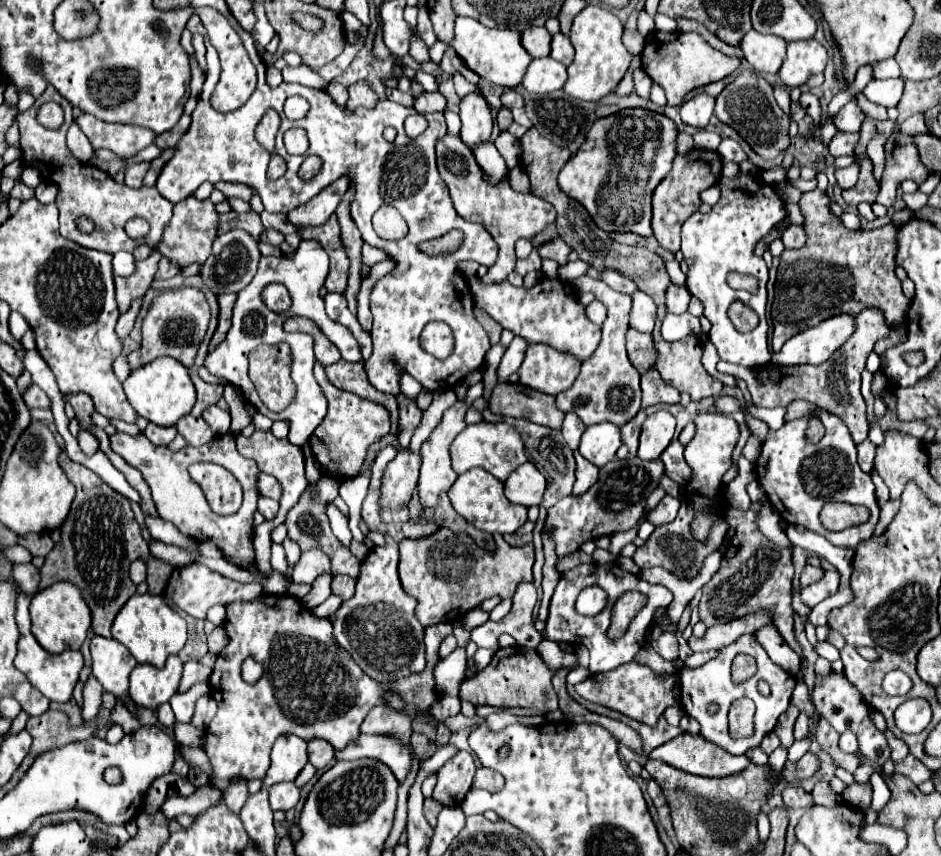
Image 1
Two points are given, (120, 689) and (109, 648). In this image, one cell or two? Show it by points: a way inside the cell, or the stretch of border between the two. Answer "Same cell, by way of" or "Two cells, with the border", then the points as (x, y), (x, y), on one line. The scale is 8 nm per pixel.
Same cell, by way of (118, 668)

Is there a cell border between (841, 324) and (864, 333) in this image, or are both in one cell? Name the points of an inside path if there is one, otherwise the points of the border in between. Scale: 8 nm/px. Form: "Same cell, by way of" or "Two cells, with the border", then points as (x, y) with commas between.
Two cells, with the border (771, 362), (774, 365), (781, 366), (824, 364), (848, 340), (848, 337), (851, 337), (851, 334), (854, 332), (855, 329), (855, 317)

